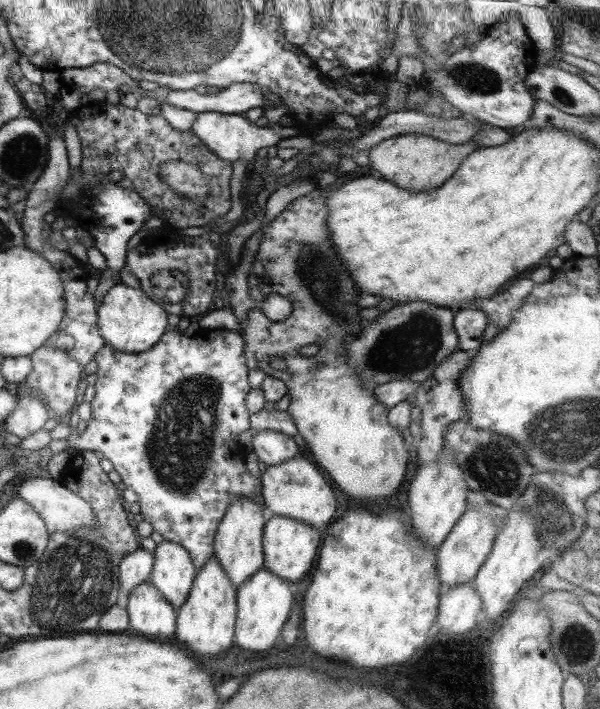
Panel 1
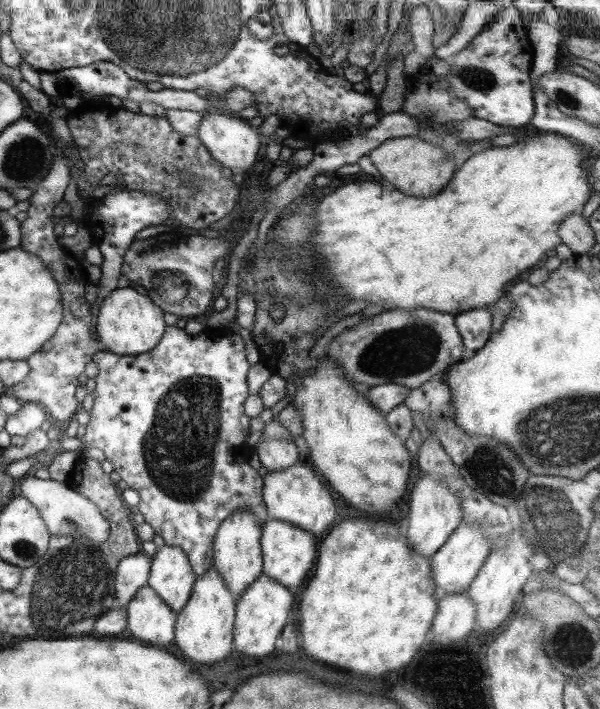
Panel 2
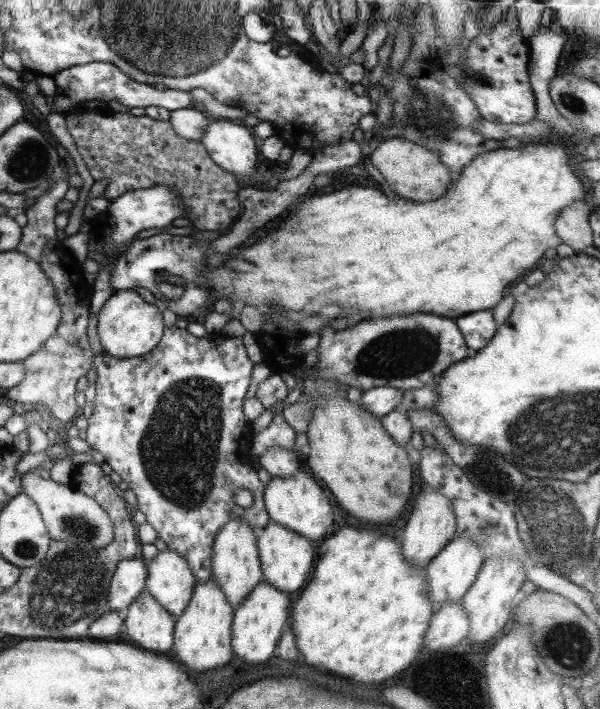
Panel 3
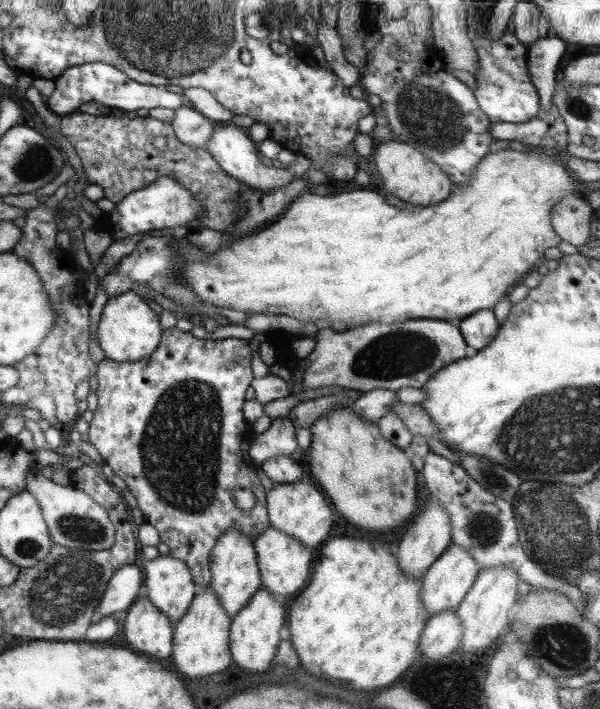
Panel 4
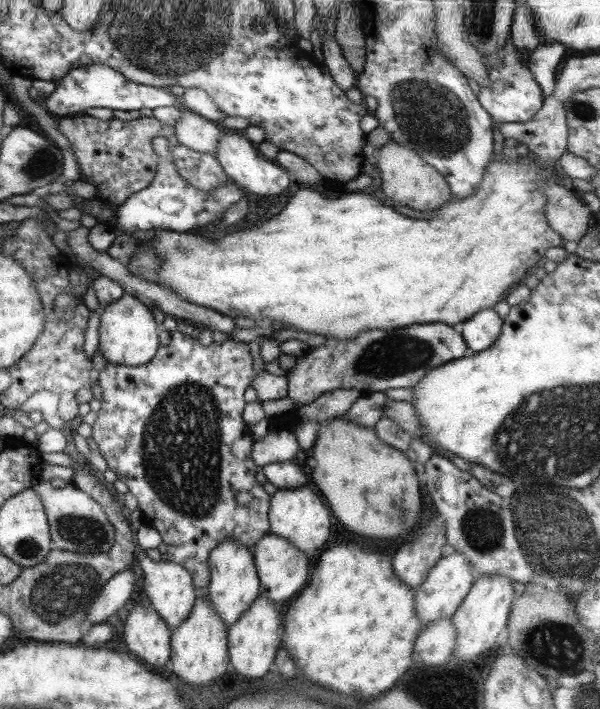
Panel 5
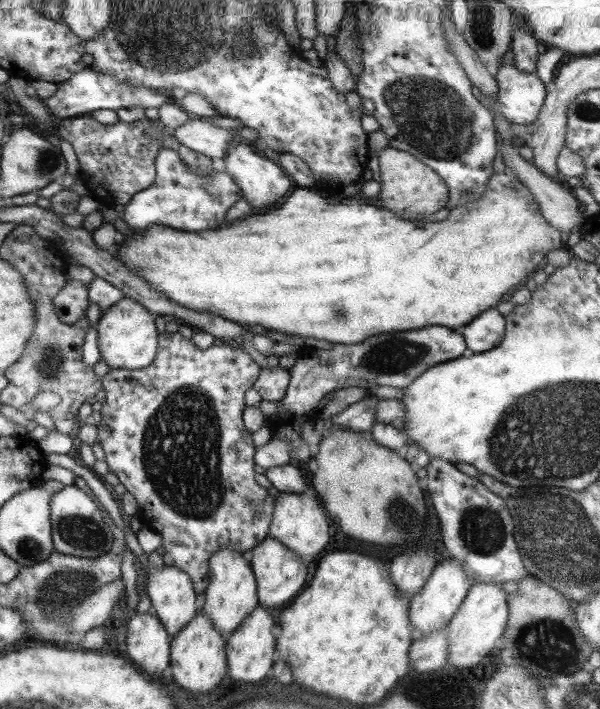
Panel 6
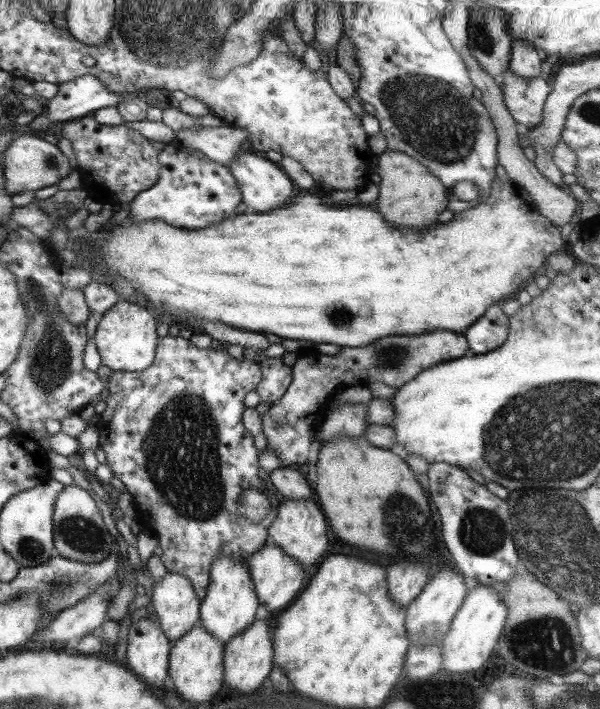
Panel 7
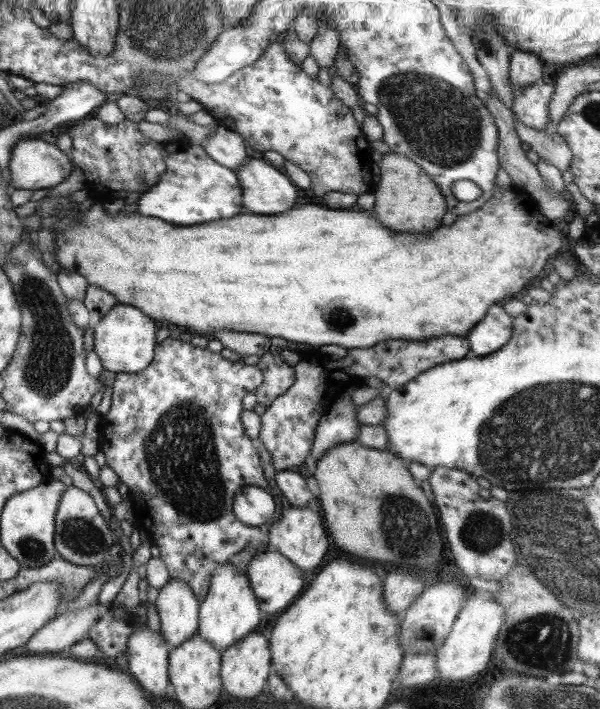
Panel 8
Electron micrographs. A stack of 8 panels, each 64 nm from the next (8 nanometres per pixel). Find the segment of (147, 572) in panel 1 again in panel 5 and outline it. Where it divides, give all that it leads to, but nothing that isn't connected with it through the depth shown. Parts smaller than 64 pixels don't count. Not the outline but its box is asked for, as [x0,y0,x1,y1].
[86,569,136,626]

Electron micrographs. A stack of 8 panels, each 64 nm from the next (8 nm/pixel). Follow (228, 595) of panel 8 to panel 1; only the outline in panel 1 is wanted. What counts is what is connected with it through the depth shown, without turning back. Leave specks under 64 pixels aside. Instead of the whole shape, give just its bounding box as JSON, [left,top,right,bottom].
[214,498,269,588]

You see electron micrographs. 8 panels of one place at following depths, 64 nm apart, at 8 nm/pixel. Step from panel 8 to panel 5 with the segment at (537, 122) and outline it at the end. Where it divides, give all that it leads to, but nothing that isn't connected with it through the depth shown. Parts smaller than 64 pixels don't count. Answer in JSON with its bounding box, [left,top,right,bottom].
[477,37,544,125]

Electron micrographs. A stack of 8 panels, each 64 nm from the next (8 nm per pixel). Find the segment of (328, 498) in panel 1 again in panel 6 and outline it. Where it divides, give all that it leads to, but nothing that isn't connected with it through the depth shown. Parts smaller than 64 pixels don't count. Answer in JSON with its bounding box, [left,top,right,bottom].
[269,488,330,562]

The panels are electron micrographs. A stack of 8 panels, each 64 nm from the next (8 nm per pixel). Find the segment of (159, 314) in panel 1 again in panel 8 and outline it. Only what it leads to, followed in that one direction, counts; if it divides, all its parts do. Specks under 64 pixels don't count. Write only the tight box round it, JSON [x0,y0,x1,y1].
[94,303,156,373]

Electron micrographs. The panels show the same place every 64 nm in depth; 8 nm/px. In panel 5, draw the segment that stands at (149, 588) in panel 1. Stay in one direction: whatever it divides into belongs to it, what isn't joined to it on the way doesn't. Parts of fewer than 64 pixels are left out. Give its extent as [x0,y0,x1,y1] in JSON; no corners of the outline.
[124,605,171,672]

